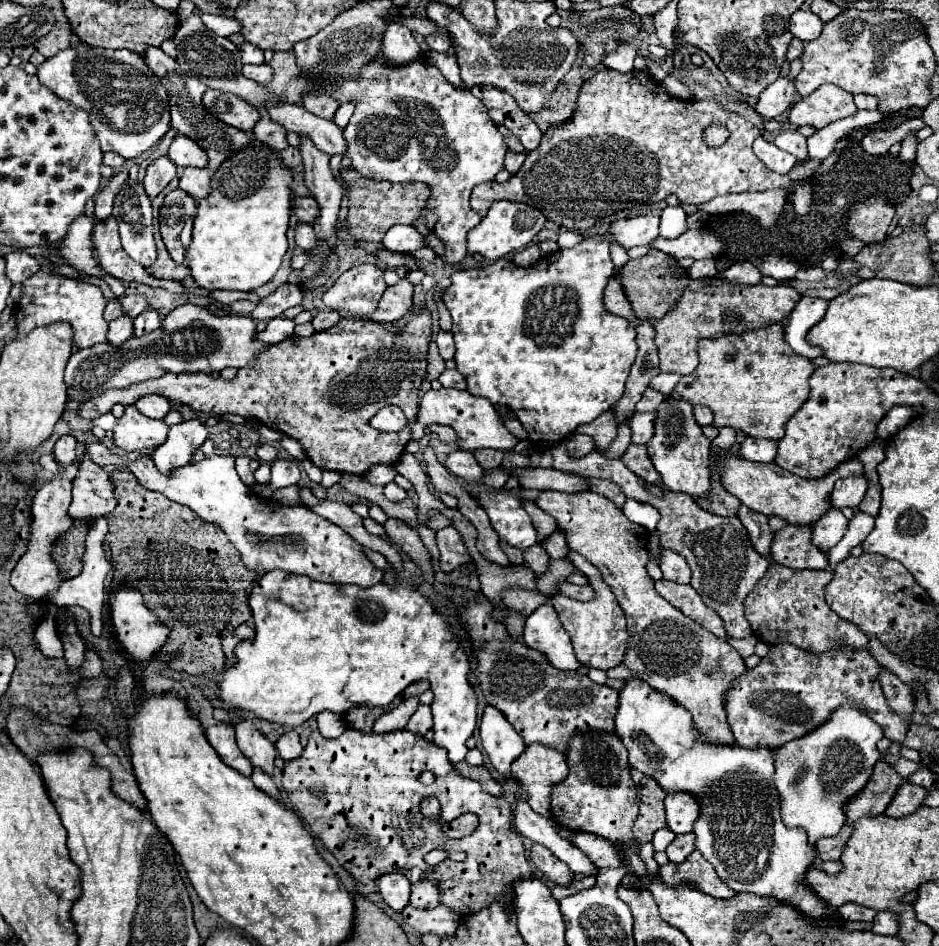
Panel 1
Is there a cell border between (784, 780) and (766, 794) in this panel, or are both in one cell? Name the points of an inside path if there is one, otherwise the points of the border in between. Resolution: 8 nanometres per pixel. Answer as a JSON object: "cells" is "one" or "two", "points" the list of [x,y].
{"cells":"two","points":[[773,750],[774,776],[772,781],[779,795],[781,818],[787,828],[793,827],[805,830],[808,841],[816,847]]}

